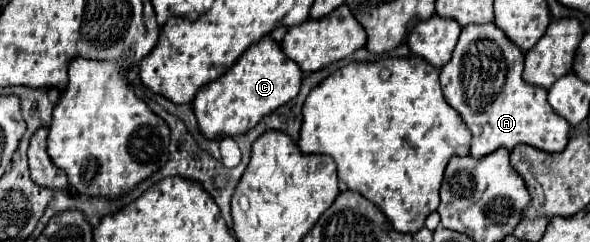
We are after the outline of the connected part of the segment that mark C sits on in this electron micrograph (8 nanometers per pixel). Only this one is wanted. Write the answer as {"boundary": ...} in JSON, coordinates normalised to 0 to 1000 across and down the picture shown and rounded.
{"boundary":[[[449,145],[449,161],[442,161],[436,194],[415,211],[415,227],[408,227],[408,244],[402,244],[402,260],[381,310],[334,376],[334,401],[327,409],[327,459],[341,550],[351,574],[368,574],[422,541],[449,475],[503,401],[510,326],[514,302],[503,277],[503,260],[490,252],[486,227],[476,211],[476,186],[456,145]]]}

